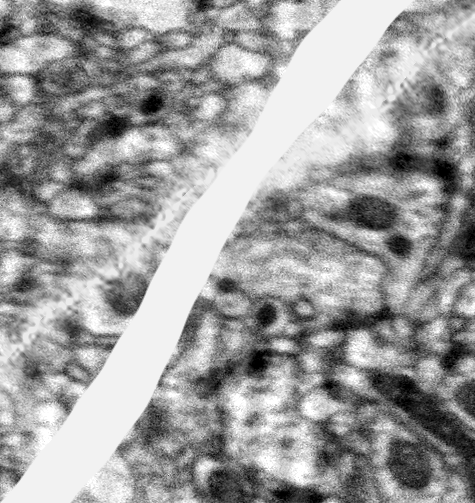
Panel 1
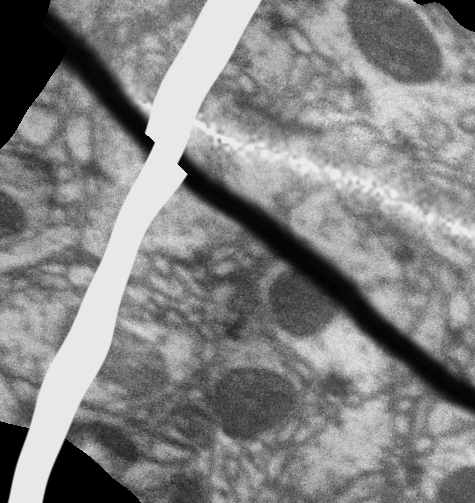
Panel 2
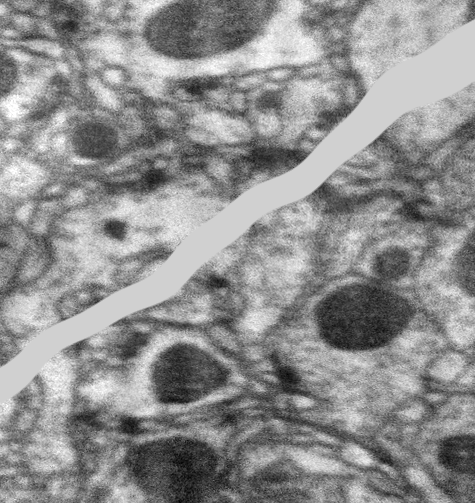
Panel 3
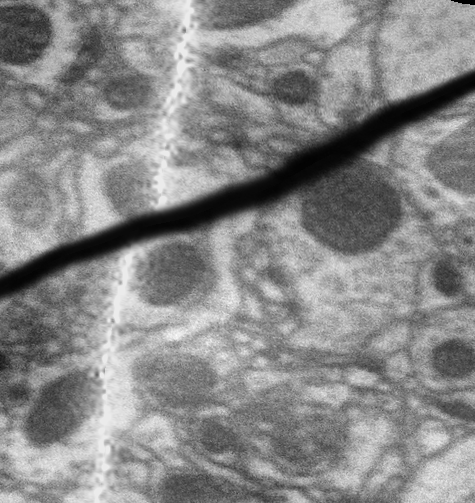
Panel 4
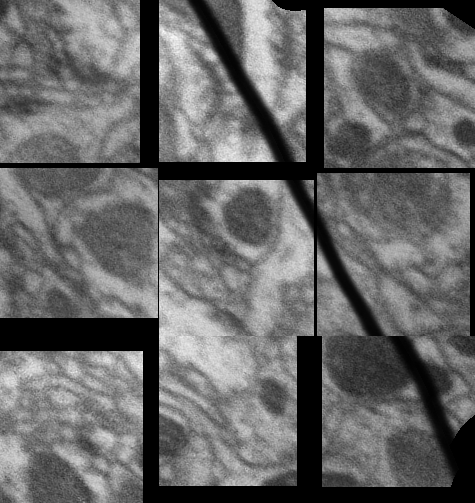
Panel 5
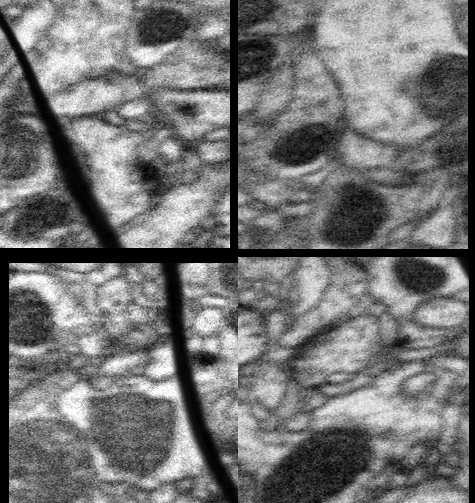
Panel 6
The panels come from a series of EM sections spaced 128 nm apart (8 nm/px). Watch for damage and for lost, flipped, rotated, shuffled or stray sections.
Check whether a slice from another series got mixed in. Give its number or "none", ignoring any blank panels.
none

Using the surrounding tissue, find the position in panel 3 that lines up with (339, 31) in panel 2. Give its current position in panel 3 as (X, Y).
(254, 44)

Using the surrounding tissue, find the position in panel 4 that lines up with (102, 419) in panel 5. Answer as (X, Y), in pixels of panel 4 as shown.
(215, 85)

